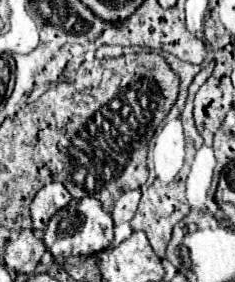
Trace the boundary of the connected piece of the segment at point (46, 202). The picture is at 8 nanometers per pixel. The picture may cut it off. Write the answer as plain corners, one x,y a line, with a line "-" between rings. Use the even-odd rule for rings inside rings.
61,183
43,185
43,187
39,189
39,193
35,195
33,205
31,205
35,229
43,231
43,229
47,227
49,219
51,219
59,209
63,209
65,205
69,205
69,201
71,201
71,195
69,195
69,191
67,191

